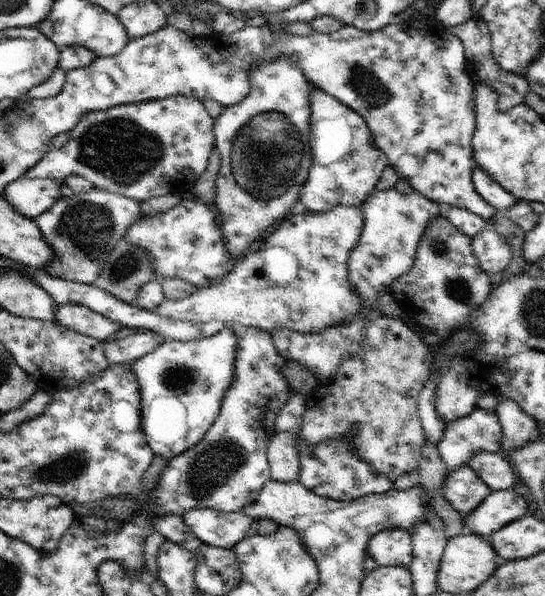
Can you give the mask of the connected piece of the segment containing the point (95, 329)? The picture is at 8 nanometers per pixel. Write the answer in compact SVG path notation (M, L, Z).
M85 305L58 306L55 319L64 327L68 326L78 333L96 338L101 342L105 342L110 335L114 335L122 329L121 323L112 321Z

